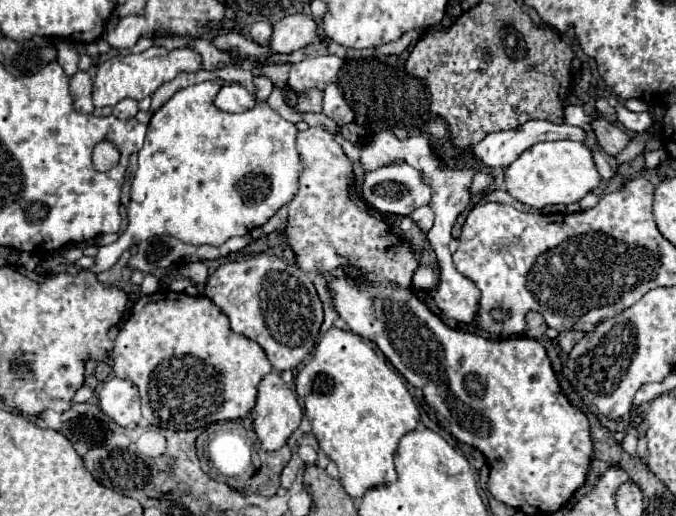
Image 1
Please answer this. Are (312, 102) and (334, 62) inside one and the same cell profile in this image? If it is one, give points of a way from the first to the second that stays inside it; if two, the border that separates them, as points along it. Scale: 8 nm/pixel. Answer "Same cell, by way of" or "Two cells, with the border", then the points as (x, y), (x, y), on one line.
Two cells, with the border (295, 95), (307, 91), (312, 87), (319, 87), (323, 90)

